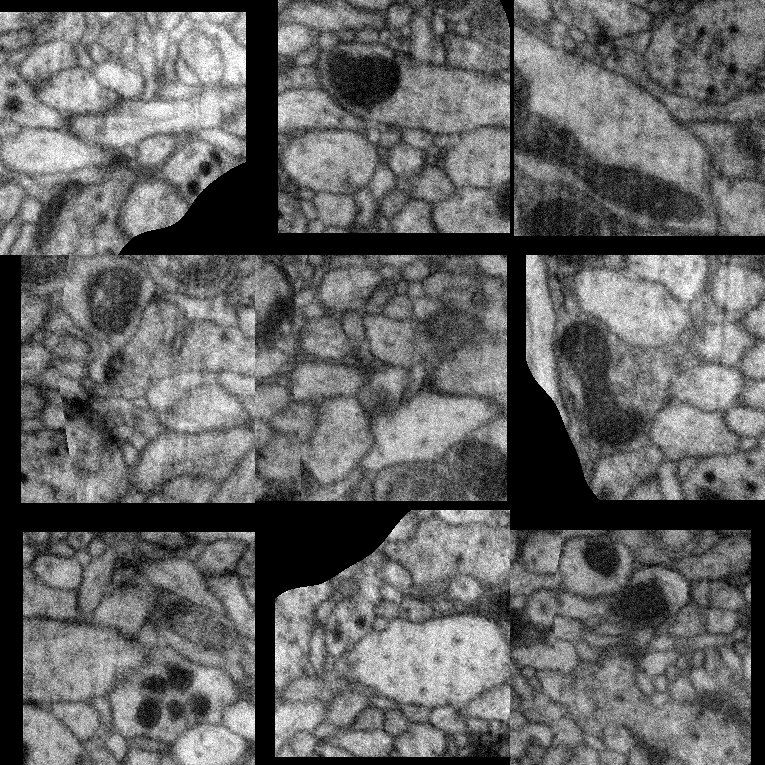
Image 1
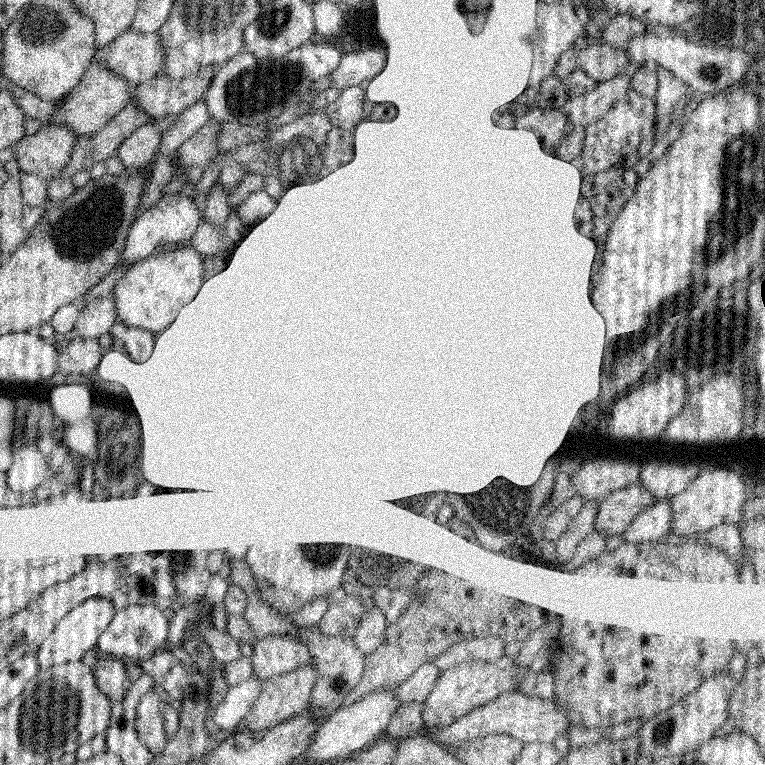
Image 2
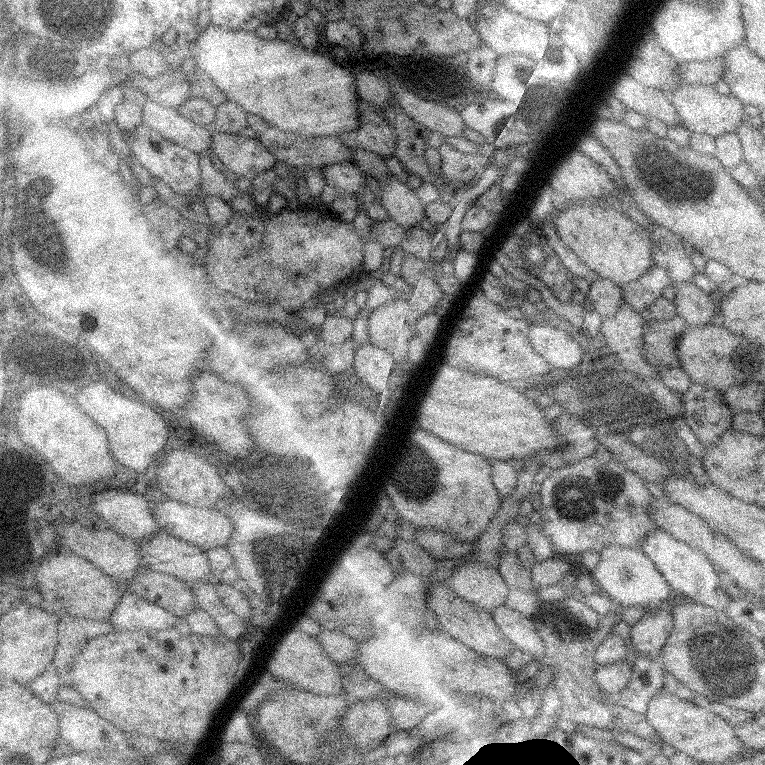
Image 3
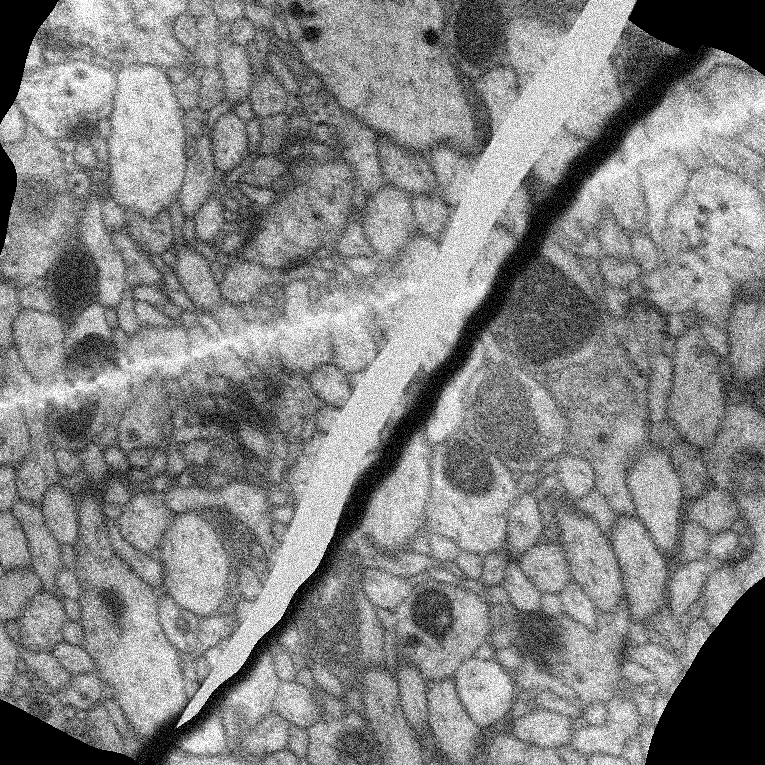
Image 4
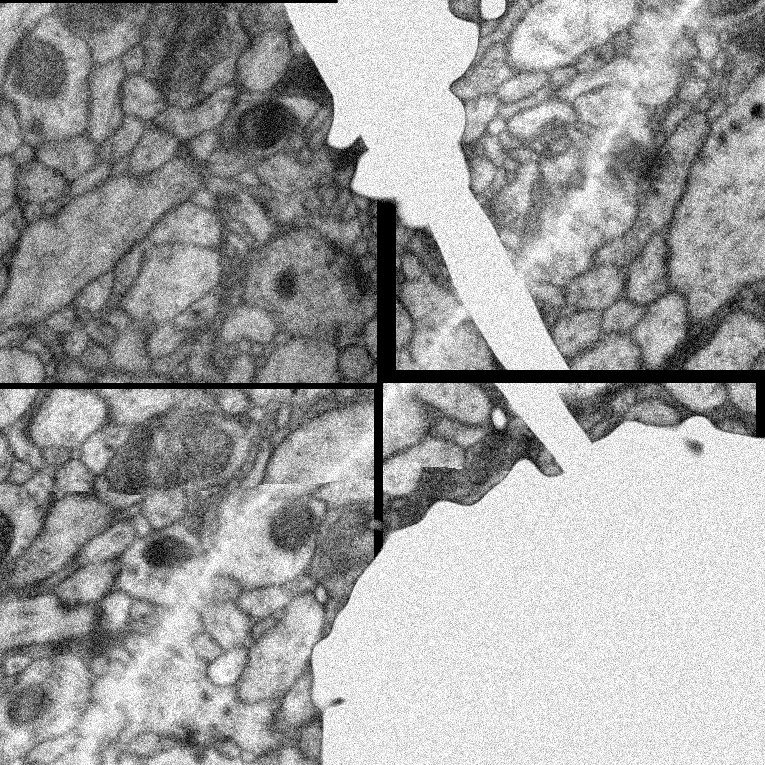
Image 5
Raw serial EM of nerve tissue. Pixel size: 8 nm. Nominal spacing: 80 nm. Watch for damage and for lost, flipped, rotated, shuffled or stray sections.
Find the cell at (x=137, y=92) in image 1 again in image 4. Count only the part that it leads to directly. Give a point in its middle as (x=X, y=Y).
(x=579, y=607)

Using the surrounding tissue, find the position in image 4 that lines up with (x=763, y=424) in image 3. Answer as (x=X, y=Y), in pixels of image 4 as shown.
(x=298, y=758)

